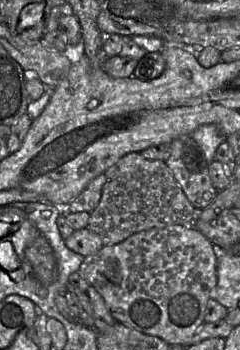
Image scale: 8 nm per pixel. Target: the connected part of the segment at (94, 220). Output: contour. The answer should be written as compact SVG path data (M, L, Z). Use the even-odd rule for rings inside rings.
M131 152L120 158L105 171L106 182L101 191L97 207L90 213L87 228L96 233L103 246L118 244L131 235L151 228L164 228L170 225L193 226L198 211L188 200L165 161L150 160L141 152Z

